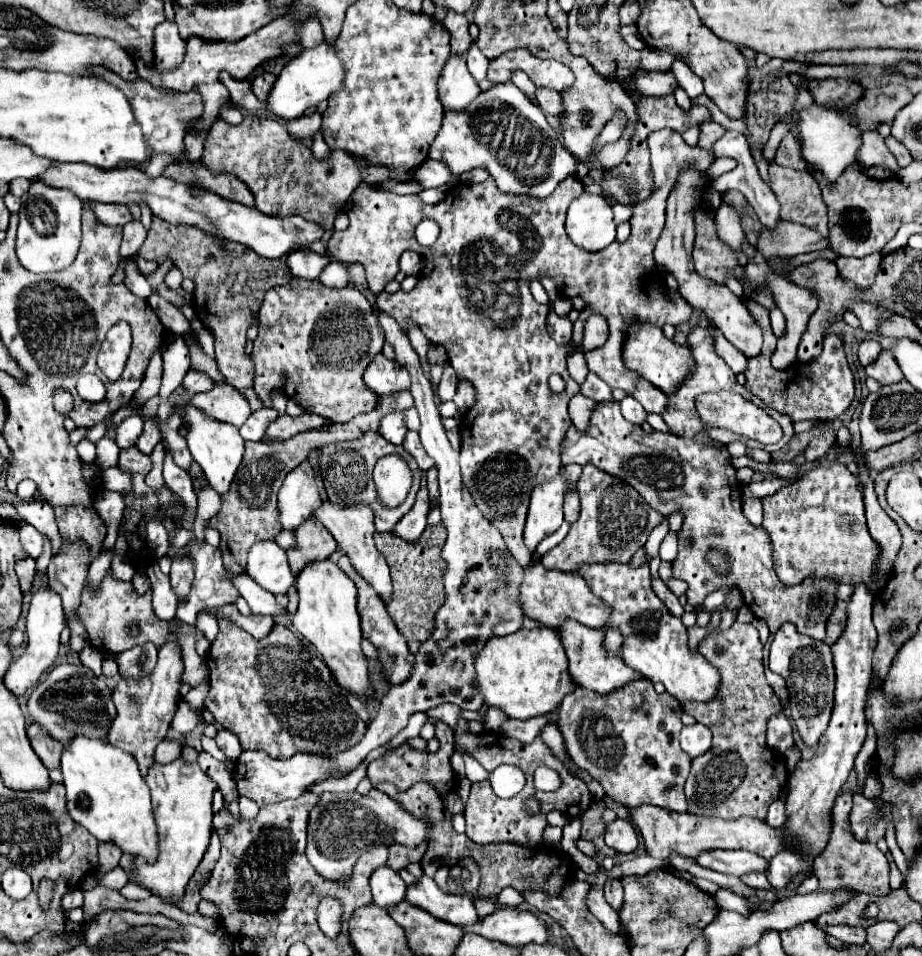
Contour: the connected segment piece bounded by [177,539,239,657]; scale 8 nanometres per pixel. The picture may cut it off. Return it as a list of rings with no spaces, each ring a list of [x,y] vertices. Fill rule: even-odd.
[[[193,539],[193,541],[187,543],[187,553],[193,559],[193,565],[195,565],[195,581],[193,581],[193,587],[191,587],[189,597],[183,601],[183,605],[177,607],[177,617],[183,623],[187,623],[187,625],[194,628],[197,638],[195,649],[200,656],[205,657],[208,655],[210,643],[204,634],[197,629],[197,613],[201,609],[221,607],[221,605],[227,605],[227,603],[235,603],[239,599],[239,591],[231,583],[231,579],[229,579],[229,575],[227,575],[227,571],[223,567],[223,561],[221,561],[221,551],[217,547],[211,547],[209,543],[201,543],[201,541],[195,541]]]

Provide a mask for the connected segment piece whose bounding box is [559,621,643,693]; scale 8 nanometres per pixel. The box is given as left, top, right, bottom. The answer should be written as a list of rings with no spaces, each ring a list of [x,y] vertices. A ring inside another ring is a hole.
[[[565,621],[559,627],[559,631],[563,635],[565,653],[569,657],[569,673],[579,687],[593,689],[597,693],[611,693],[613,689],[627,685],[627,681],[643,679],[643,675],[635,673],[635,669],[625,665],[625,661],[619,657],[619,653],[607,653],[605,651],[605,643],[603,643],[605,633],[601,629],[591,629],[591,627],[577,623],[577,621]]]

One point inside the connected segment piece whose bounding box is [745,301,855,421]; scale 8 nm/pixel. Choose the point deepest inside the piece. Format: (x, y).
(826, 392)

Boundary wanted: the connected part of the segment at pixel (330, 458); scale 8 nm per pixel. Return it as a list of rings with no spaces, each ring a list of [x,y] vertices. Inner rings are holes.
[[[365,433],[361,439],[357,441],[349,441],[349,443],[337,443],[337,445],[327,445],[321,449],[321,455],[319,455],[319,465],[321,465],[321,477],[323,477],[323,483],[325,483],[325,489],[327,489],[327,495],[329,495],[329,501],[339,505],[339,507],[351,507],[351,505],[359,505],[359,503],[365,503],[365,505],[371,505],[373,511],[375,511],[375,529],[377,531],[393,531],[395,523],[399,523],[399,519],[413,507],[415,503],[415,495],[419,491],[419,479],[421,479],[421,469],[413,463],[413,457],[399,445],[393,445],[389,441],[385,441],[379,433]],[[391,453],[397,453],[401,457],[405,457],[405,461],[409,463],[411,471],[413,471],[413,487],[405,499],[405,503],[397,505],[397,507],[385,507],[379,497],[377,497],[377,489],[375,489],[375,483],[371,479],[373,475],[373,467],[377,463],[379,457],[383,455],[391,455]]]

